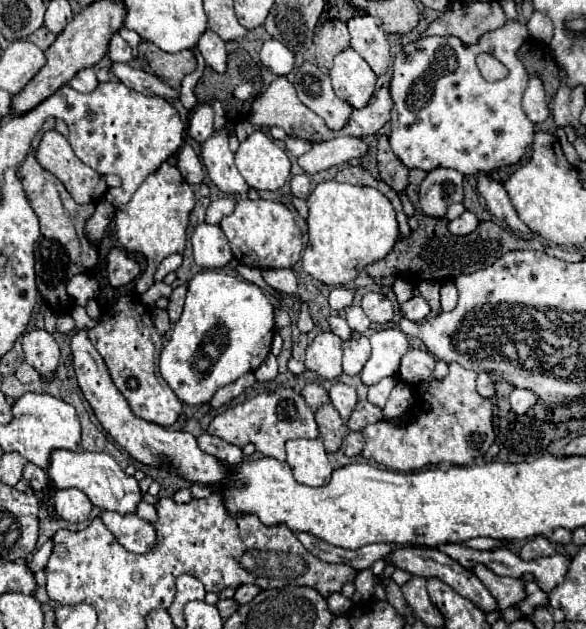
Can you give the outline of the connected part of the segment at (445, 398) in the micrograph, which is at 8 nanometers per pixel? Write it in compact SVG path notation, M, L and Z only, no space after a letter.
M410 349L402 357L402 381L410 383L418 395L416 413L408 423L392 425L388 421L380 421L362 429L366 439L362 455L366 453L366 459L396 471L414 471L442 461L452 465L470 465L474 457L488 451L488 447L494 443L492 403L478 395L476 371L464 369L453 362L449 364L448 377L444 381L434 381L432 371L434 357L428 351Z

